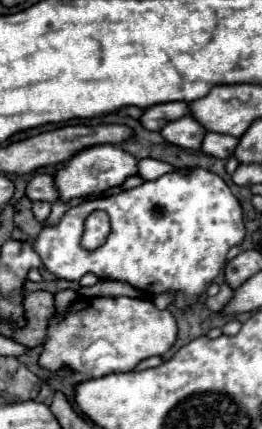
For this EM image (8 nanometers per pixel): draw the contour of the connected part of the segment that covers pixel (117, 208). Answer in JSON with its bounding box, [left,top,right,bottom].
[29,169,245,305]

